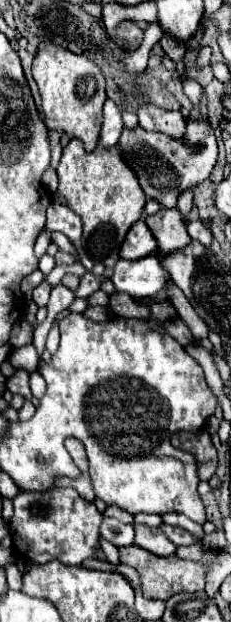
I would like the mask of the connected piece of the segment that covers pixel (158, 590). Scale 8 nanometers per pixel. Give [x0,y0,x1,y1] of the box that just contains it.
[119,545,205,601]

